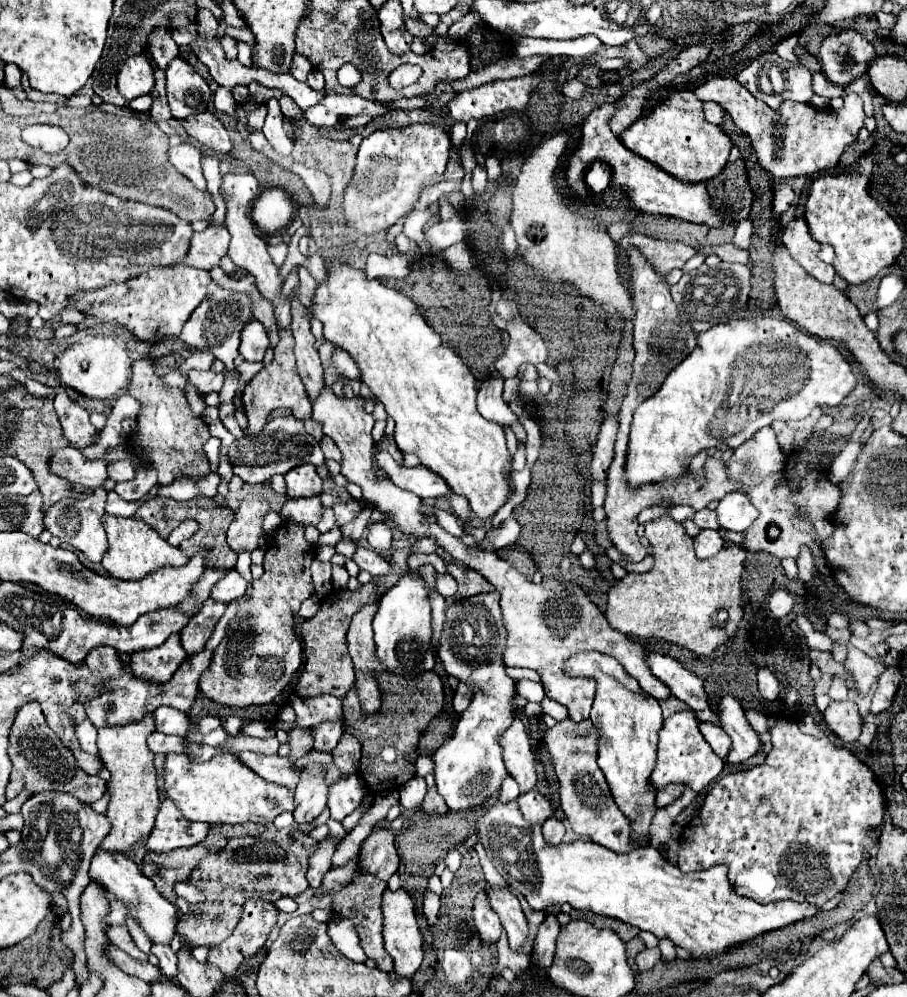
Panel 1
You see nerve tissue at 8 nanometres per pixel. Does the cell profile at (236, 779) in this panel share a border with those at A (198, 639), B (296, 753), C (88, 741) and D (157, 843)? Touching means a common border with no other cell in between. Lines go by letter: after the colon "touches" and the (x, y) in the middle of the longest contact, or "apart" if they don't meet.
A: apart
B: apart
C: apart
D: touches (182, 813)

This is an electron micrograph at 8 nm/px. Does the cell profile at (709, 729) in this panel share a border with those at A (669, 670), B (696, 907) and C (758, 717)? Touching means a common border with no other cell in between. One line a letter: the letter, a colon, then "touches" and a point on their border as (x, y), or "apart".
A: touches (710, 722)
B: apart
C: apart

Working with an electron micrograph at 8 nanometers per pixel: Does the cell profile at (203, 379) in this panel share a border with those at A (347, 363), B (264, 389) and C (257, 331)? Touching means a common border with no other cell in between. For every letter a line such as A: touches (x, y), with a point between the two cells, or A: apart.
A: apart
B: apart
C: apart

